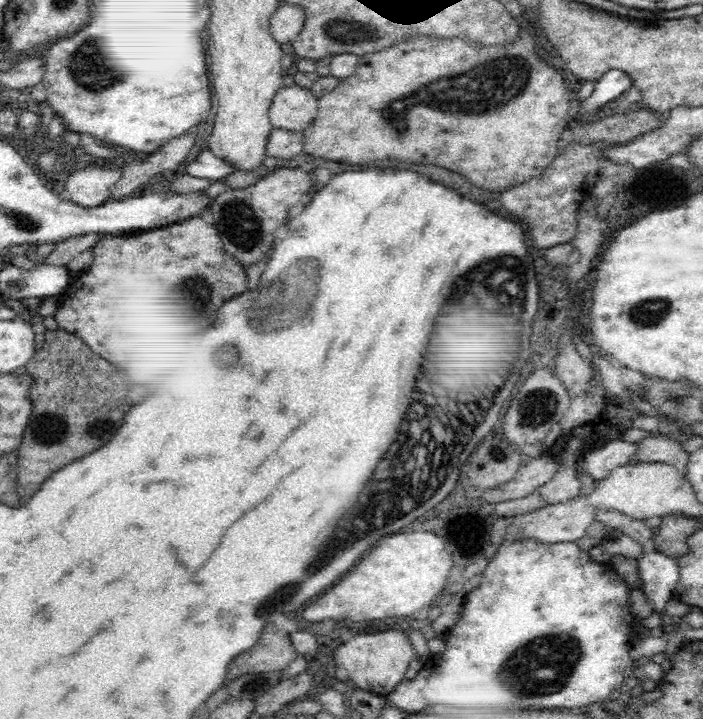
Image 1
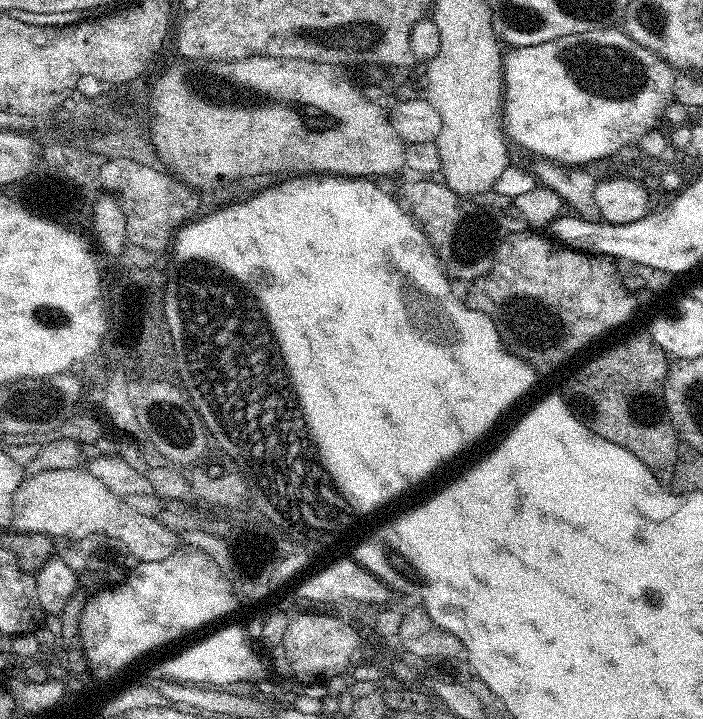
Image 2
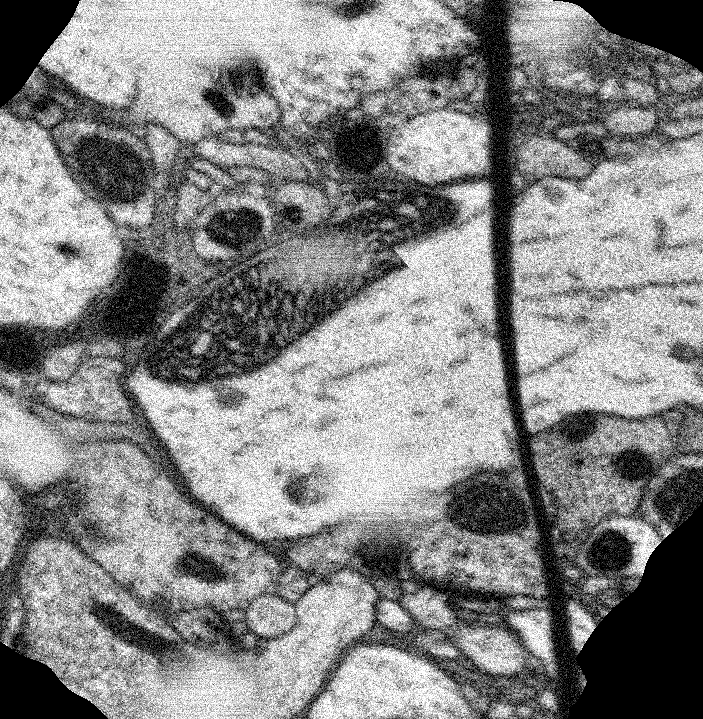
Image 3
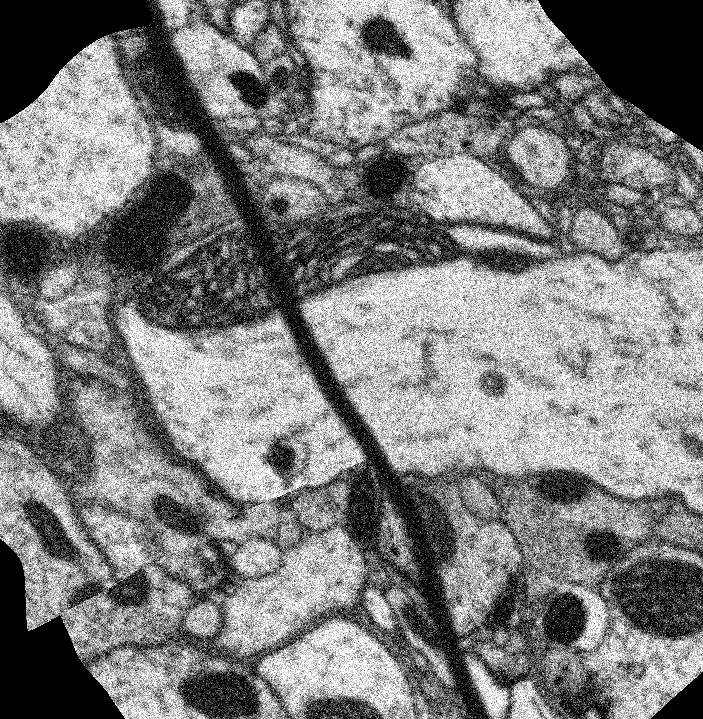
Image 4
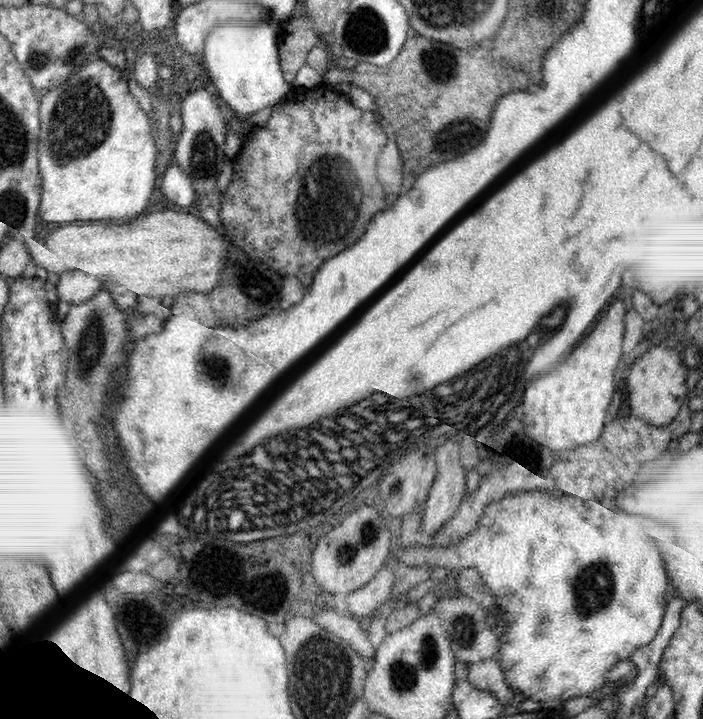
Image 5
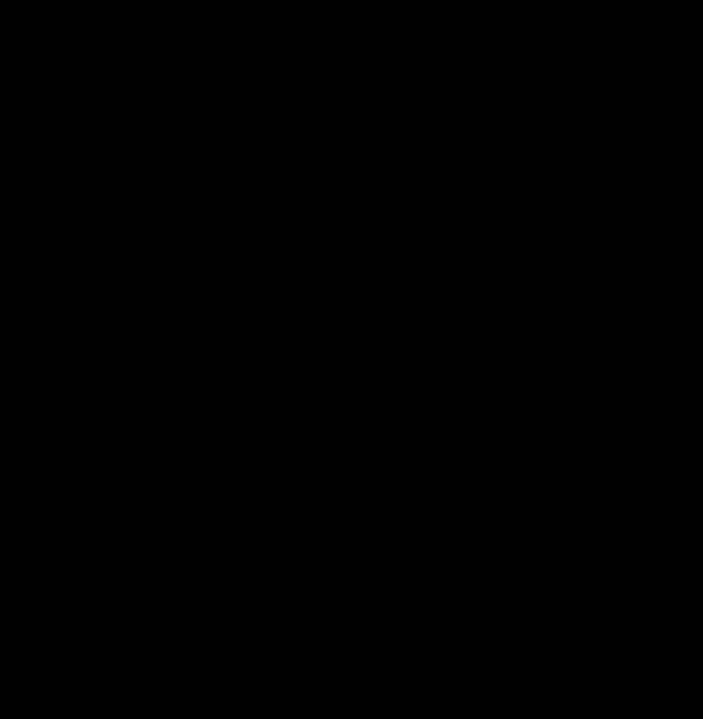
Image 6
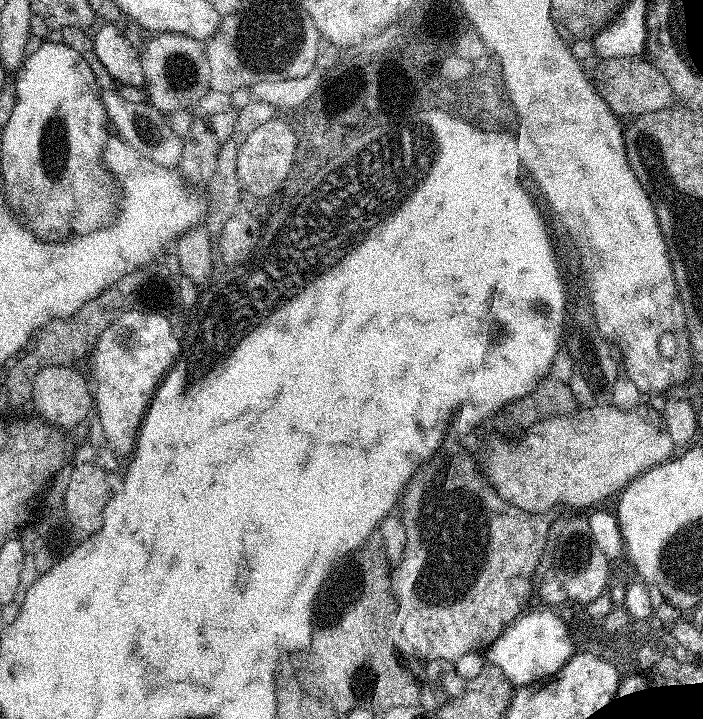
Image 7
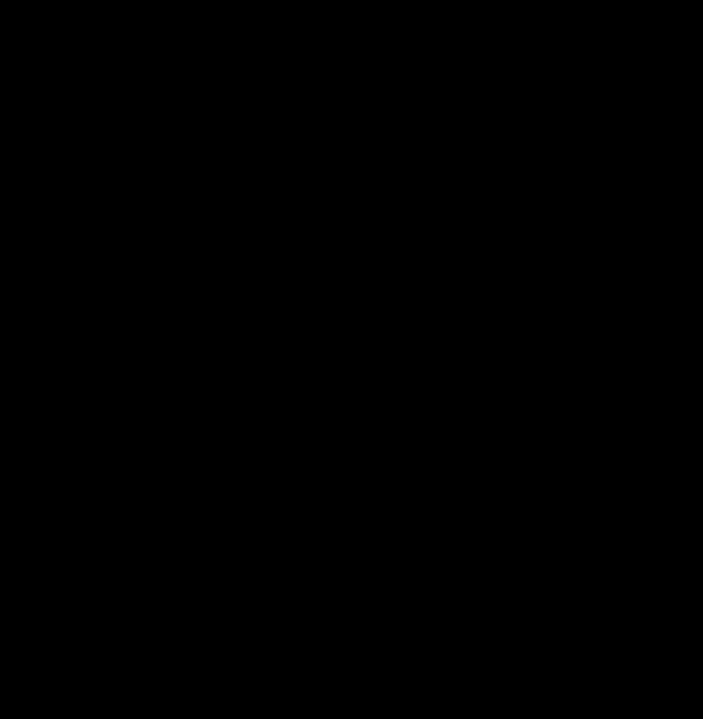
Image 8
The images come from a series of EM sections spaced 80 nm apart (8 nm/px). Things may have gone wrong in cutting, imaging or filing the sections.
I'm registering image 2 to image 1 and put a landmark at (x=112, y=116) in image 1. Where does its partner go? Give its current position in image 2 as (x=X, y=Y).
(x=600, y=131)

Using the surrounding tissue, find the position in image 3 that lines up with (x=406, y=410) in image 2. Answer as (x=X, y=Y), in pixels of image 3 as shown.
(x=418, y=371)

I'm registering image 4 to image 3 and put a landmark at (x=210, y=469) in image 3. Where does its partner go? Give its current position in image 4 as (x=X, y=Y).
(x=207, y=422)

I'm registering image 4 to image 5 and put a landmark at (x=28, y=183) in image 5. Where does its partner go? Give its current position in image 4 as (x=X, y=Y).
(x=267, y=704)

